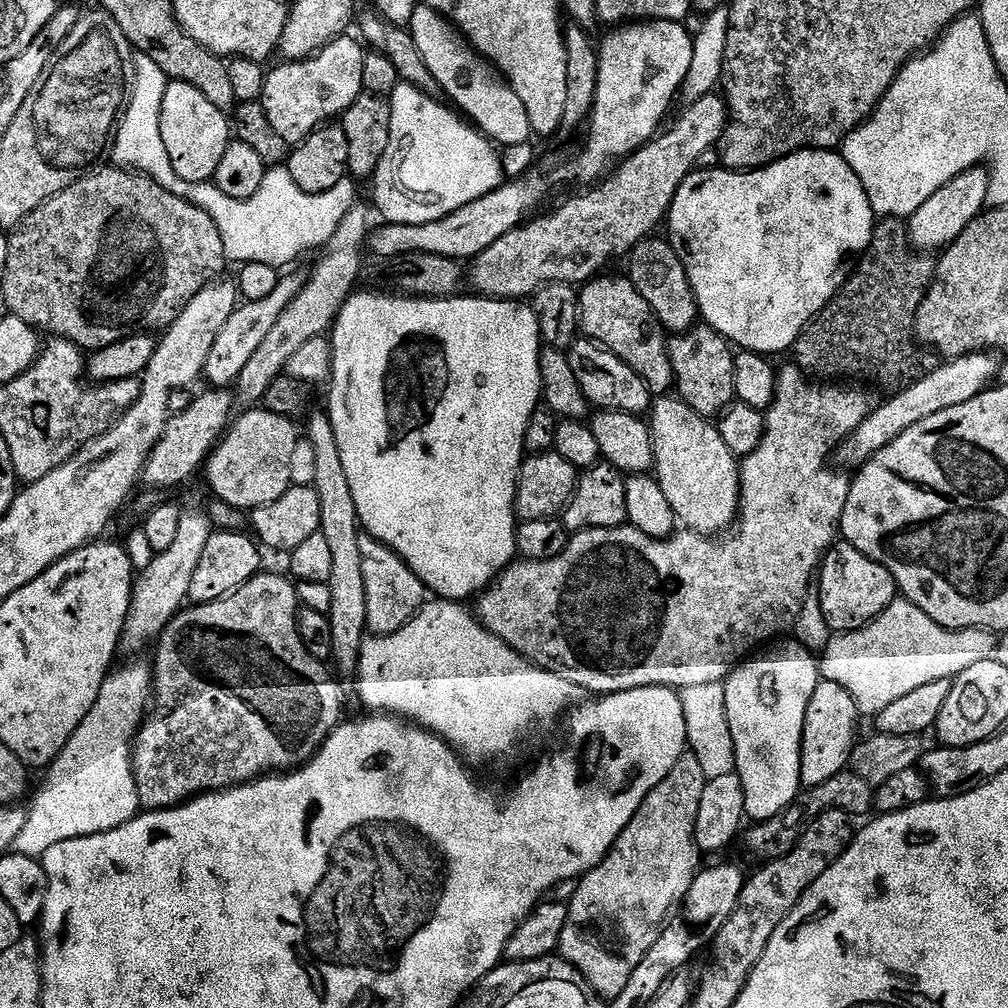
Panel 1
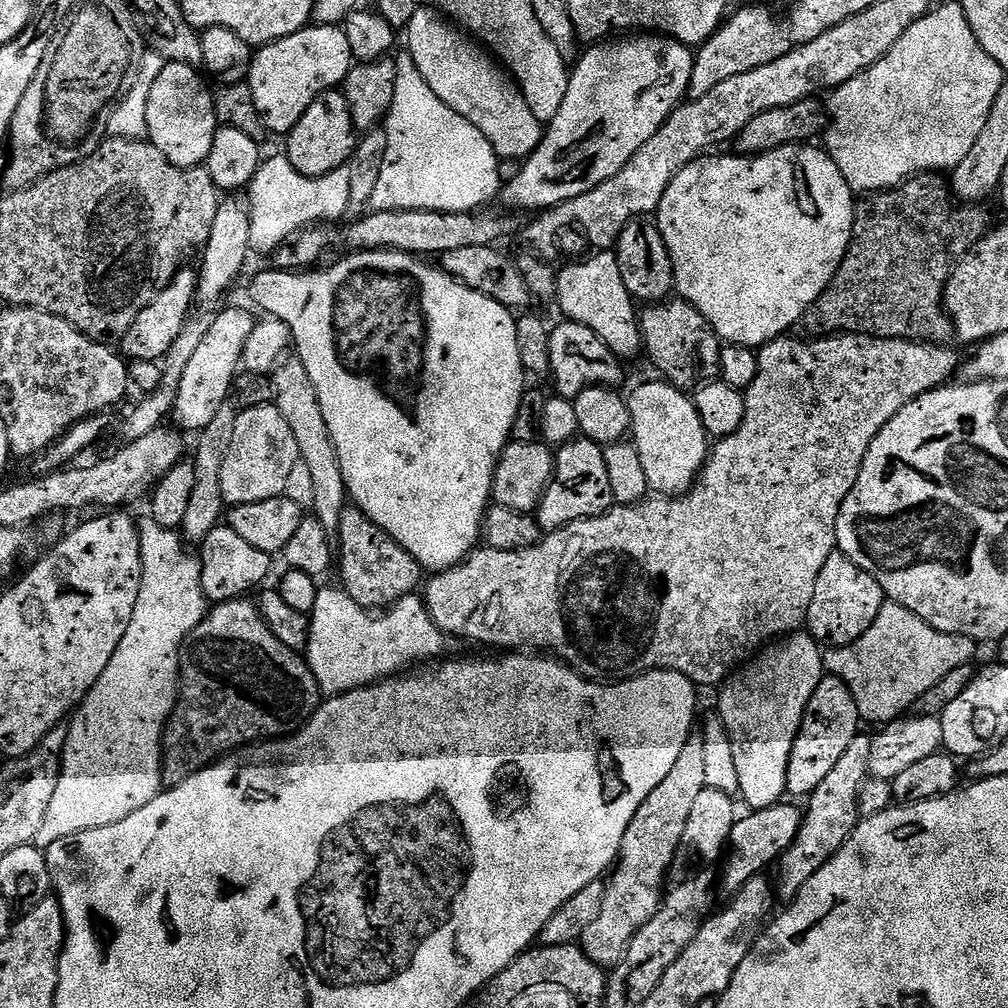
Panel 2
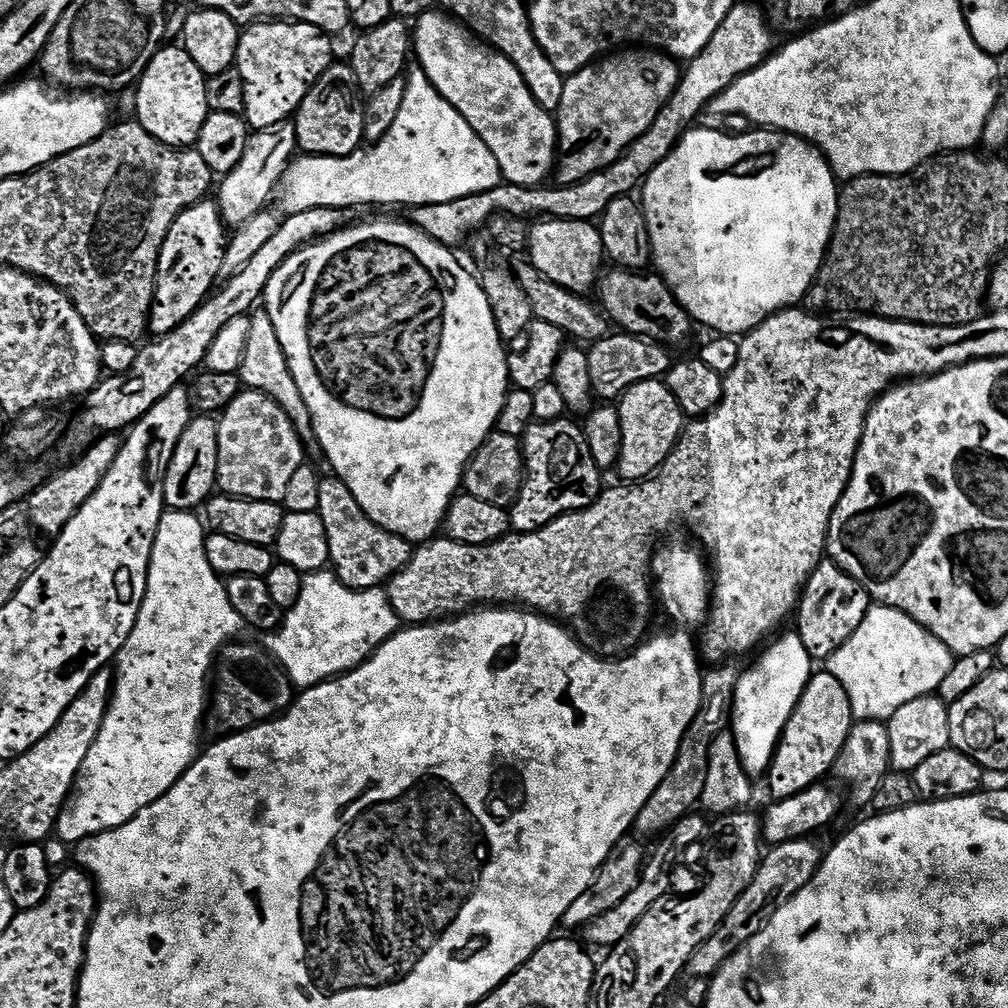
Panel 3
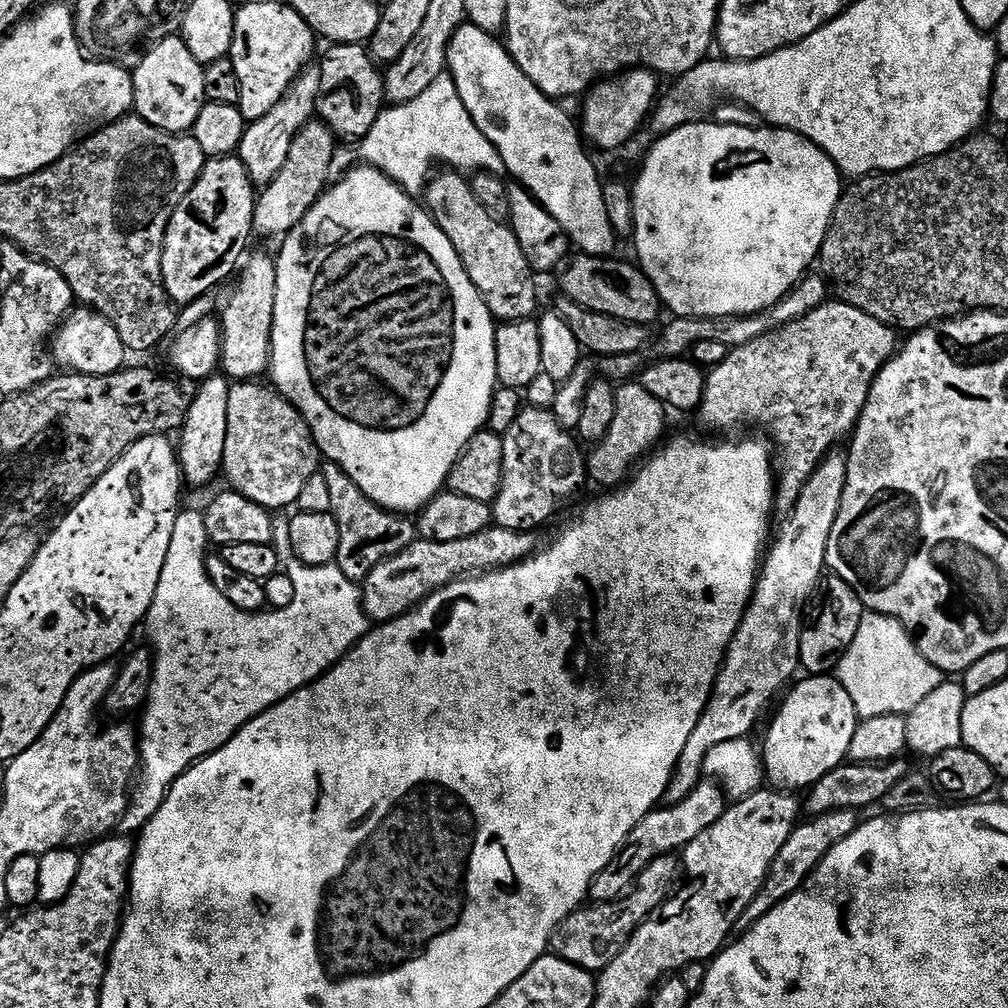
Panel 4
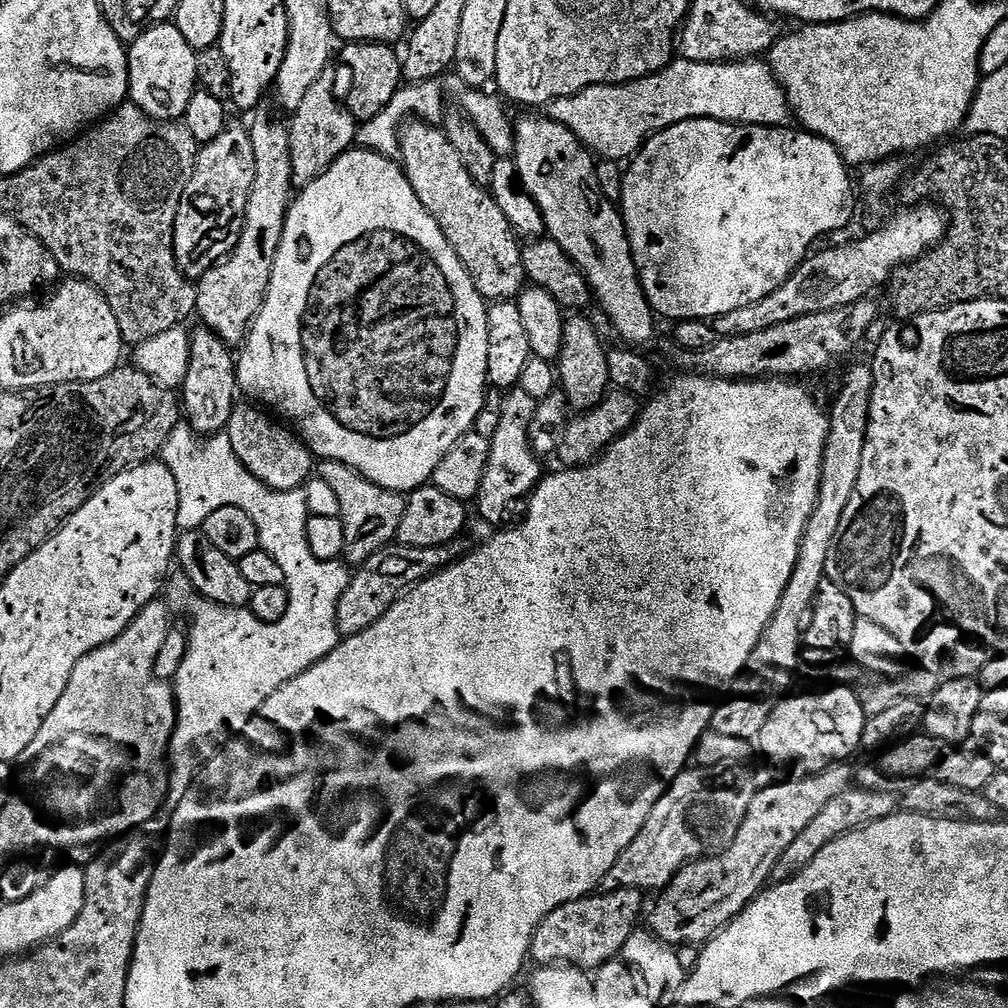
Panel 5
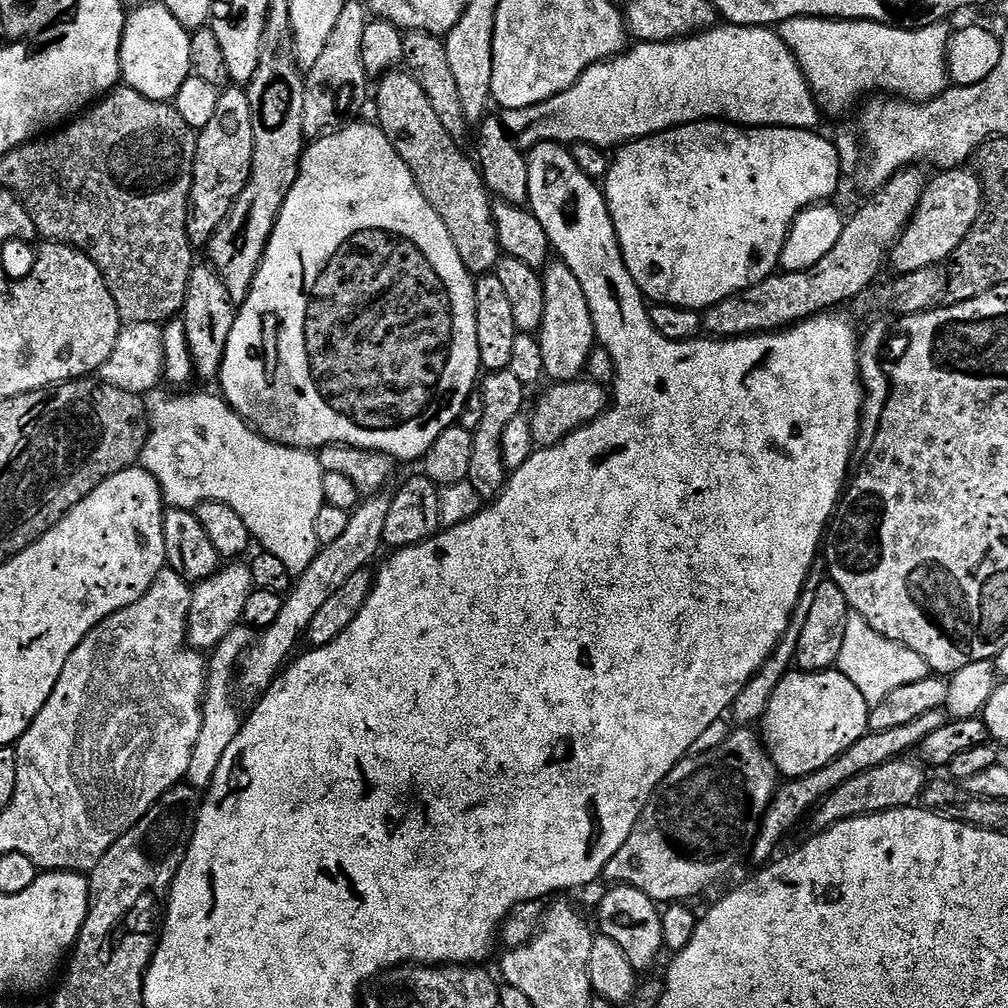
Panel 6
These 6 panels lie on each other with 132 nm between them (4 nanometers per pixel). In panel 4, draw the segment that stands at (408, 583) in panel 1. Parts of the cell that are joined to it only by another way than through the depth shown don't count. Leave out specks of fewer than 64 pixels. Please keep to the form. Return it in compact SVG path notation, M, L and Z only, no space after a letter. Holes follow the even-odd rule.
M328 462L318 474L326 478L330 512L334 522L338 522L338 554L334 563L342 570L342 574L346 574L346 578L362 582L370 570L374 570L374 566L386 562L386 558L394 558L394 554L406 550L417 540L415 523L407 515L380 508L373 500L366 498L346 470Z

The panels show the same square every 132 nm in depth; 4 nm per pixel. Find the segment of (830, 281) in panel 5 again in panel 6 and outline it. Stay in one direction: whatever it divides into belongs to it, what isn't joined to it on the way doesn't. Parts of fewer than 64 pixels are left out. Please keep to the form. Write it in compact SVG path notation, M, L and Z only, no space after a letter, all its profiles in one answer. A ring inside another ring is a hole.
M964 166L940 170L935 173L937 176L929 179L914 218L906 226L904 236L892 248L890 264L897 268L897 273L935 268L955 257L958 246L962 246L966 234L970 234L984 209L983 183L975 171L967 170Z

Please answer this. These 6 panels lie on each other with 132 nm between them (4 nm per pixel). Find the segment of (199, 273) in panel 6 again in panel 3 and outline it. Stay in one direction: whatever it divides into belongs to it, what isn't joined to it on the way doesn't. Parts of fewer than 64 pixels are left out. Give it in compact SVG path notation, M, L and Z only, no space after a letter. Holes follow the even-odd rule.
M197 415L186 426L182 438L178 438L178 446L174 450L174 458L168 460L168 468L164 472L164 507L174 512L195 513L203 509L217 491L216 475L218 474L218 430L219 423L211 415Z

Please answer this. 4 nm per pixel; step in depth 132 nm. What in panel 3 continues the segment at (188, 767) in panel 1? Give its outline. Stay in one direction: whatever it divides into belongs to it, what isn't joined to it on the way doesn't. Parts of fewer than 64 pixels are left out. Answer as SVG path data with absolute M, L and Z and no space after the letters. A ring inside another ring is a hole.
M240 643L225 644L214 668L214 695L210 700L210 724L212 720L213 726L220 731L220 734L245 732L247 728L253 728L256 724L262 724L265 720L271 720L287 712L294 703L292 680L284 673L283 666L273 658L271 652L265 650L261 645L260 649L256 644Z

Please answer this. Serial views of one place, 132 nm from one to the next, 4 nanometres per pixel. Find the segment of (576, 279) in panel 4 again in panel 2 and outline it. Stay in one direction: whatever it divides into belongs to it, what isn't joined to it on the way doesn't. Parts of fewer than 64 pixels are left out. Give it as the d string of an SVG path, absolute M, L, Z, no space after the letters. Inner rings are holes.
M669 298L652 302L639 313L640 333L644 339L643 351L648 352L659 375L681 390L695 390L720 376L720 349L722 341L694 305L683 298Z

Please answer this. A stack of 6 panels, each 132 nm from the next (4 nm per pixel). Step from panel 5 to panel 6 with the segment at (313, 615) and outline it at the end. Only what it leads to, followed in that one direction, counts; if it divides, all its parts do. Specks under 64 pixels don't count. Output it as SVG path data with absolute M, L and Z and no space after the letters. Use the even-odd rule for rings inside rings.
M160 390L147 393L150 431L138 464L160 483L165 505L194 510L199 504L222 502L242 514L253 541L263 551L274 554L293 574L305 572L322 547L318 534L314 534L318 510L325 503L322 490L325 471L319 455L306 448L287 448L285 444L265 440L228 405L223 395L200 392L197 396L168 396L164 400L162 393ZM247 627L235 628L210 656L208 687L204 690L202 734L198 734L198 746L194 746L192 751L190 770L186 777L187 783L197 790L206 790L211 786L218 764L222 762L222 756L226 754L226 746L230 746L230 742L234 742L234 738L240 733L242 714L240 716L235 702L232 701L232 692L234 696L234 673L237 671L238 661L250 648L248 635L250 632Z

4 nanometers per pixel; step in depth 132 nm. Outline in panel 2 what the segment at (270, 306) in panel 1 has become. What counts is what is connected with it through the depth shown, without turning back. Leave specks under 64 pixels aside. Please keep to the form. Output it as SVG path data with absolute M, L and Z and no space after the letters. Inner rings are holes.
M228 308L225 312L215 313L214 326L210 326L206 338L202 338L198 350L194 350L194 358L190 358L190 363L186 365L186 374L182 374L174 409L175 423L181 429L205 428L213 421L218 408L229 403L234 381L242 368L246 338L250 338L257 323L257 317L252 317L244 308Z

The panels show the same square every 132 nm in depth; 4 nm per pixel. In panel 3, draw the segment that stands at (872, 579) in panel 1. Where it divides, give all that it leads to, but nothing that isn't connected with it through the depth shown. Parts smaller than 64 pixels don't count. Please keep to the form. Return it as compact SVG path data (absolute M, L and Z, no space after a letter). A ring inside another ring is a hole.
M831 558L820 561L804 590L795 613L795 627L802 638L802 646L810 653L813 661L826 662L862 626L870 607L868 591L850 574L843 572Z

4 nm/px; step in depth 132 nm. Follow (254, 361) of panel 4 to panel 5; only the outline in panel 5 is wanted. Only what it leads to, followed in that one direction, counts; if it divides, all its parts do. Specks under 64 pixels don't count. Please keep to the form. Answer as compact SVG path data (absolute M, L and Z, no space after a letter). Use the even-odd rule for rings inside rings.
M256 116L250 123L254 146L254 182L246 202L242 234L229 256L215 264L196 284L196 311L199 323L214 330L230 346L243 345L248 330L262 310L270 286L284 223L294 199L290 166L288 120L280 116Z

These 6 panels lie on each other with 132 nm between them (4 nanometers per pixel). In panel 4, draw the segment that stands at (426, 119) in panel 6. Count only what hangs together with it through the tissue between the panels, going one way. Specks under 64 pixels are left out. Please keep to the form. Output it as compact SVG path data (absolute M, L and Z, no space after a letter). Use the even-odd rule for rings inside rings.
M456 170L437 171L422 193L422 204L442 234L450 238L450 246L454 246L462 258L466 274L470 274L470 282L474 282L478 294L482 294L490 314L500 322L533 319L537 315L537 277L526 254L522 254L522 246L518 246L518 238L511 227L490 218L485 207L475 198L469 181Z

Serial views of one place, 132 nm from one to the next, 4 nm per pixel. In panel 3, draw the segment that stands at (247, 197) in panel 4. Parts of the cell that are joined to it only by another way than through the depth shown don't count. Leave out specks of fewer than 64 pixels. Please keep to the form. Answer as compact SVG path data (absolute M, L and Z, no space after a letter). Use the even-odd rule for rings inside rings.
M205 198L187 208L174 226L170 226L158 258L156 293L152 296L152 310L148 314L147 331L153 332L153 337L166 336L182 326L182 322L186 322L186 318L190 318L190 314L208 299L217 287L216 279L221 279L224 271L229 239L230 232L220 214L219 203L212 198Z

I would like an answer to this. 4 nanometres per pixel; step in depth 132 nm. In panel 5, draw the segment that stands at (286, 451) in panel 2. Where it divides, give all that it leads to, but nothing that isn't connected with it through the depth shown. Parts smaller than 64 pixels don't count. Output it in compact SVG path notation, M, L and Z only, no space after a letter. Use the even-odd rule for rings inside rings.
M240 402L233 407L226 429L226 434L230 438L230 446L234 446L234 454L238 454L241 462L258 479L273 488L283 490L299 488L307 484L314 472L314 457L308 445L287 423L279 419L271 420L267 416L269 413L263 407L252 402L244 403L248 404Z

